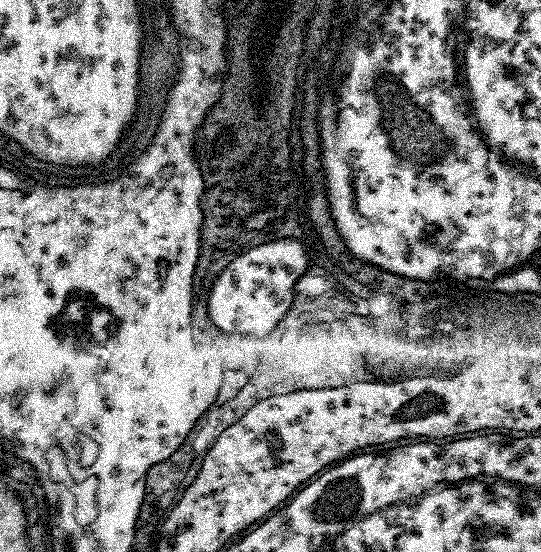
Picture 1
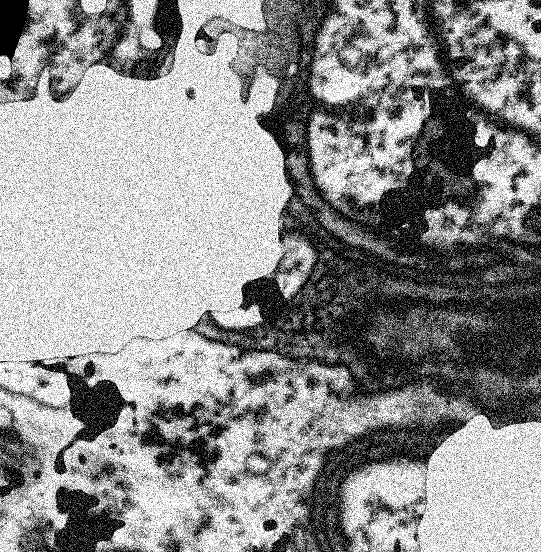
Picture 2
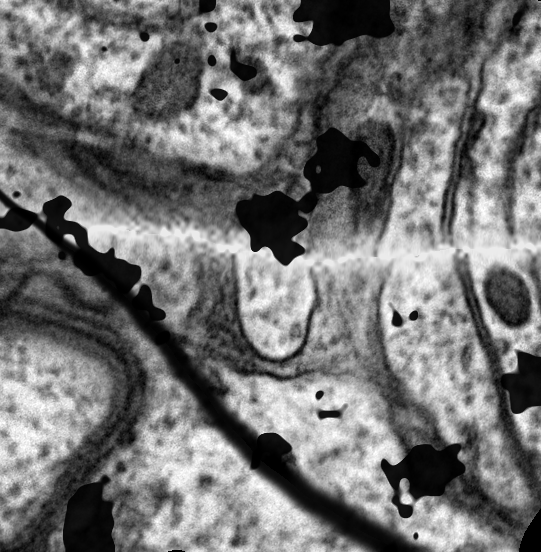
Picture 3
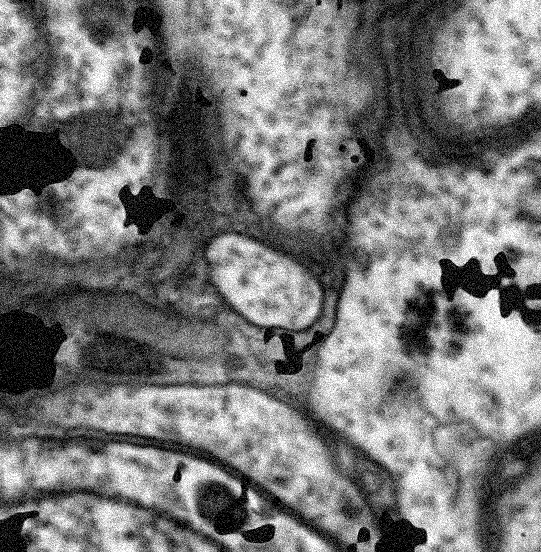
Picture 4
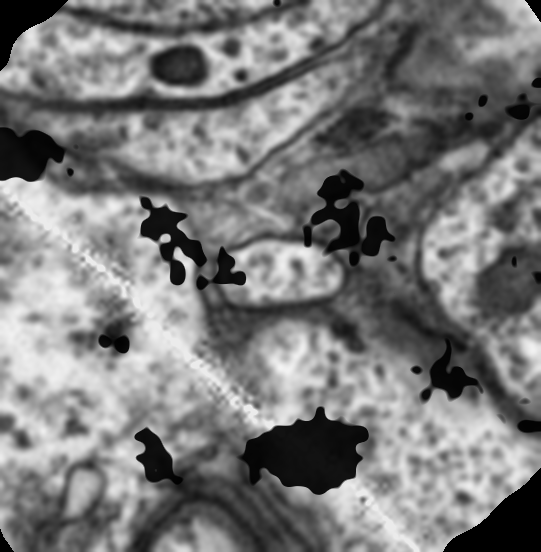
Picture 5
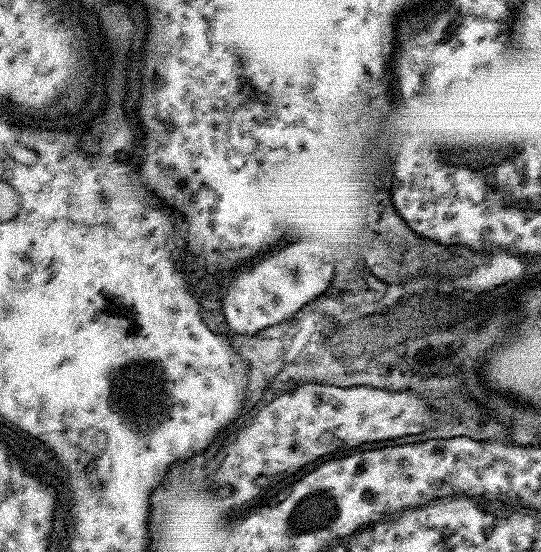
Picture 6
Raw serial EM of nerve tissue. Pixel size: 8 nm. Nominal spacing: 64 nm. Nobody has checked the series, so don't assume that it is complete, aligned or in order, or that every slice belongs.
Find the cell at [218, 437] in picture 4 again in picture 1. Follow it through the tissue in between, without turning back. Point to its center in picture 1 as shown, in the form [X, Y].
[285, 439]

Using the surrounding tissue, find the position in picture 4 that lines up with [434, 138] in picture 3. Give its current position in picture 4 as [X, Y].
[77, 407]

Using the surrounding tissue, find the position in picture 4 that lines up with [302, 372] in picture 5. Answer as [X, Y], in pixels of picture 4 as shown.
[300, 190]

